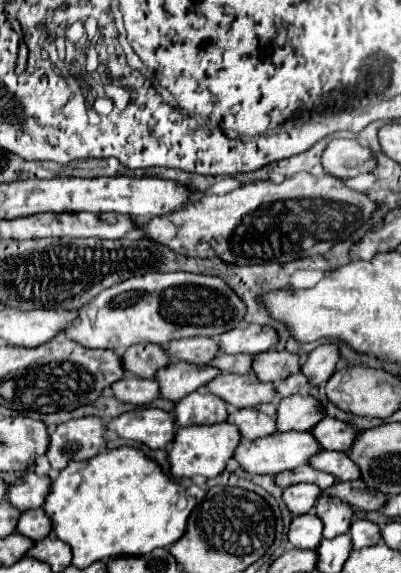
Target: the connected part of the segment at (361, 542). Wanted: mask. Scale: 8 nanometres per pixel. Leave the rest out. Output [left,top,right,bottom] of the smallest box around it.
[350,518,382,550]

